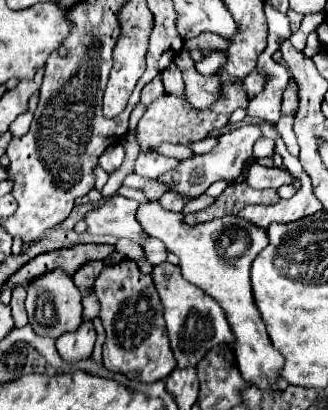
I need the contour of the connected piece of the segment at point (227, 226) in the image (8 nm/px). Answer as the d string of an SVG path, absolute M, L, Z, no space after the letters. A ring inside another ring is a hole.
M141 203L137 209L137 221L147 235L161 239L167 249L179 257L181 273L187 279L221 305L235 335L233 351L241 375L261 391L281 393L277 381L281 379L285 357L271 345L251 289L251 265L269 241L265 229L257 229L257 225L239 215L225 215L201 225L185 225L183 213L167 211L161 203Z

